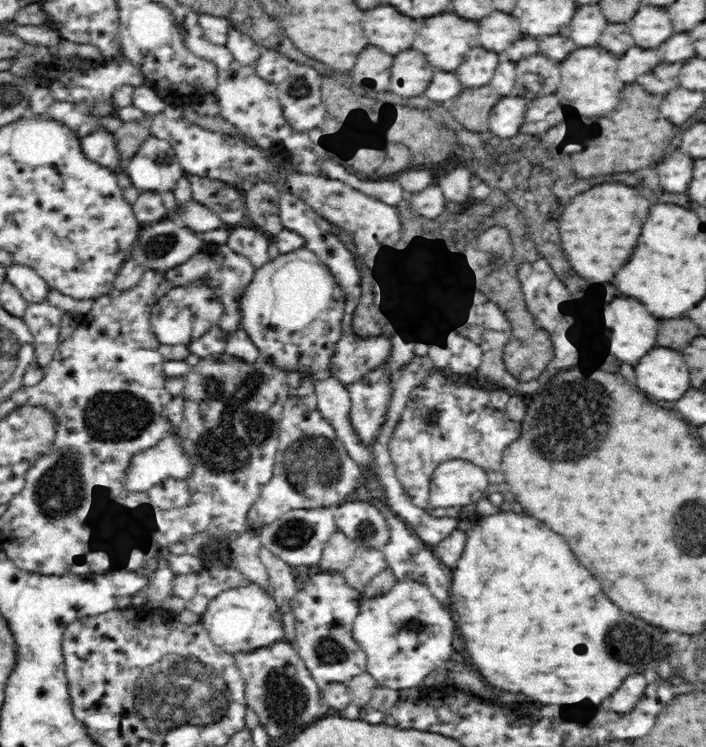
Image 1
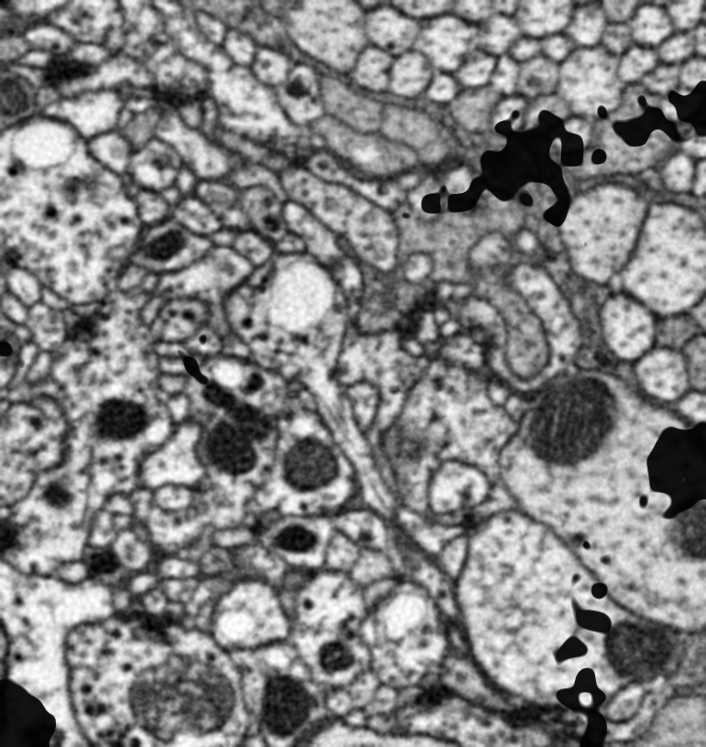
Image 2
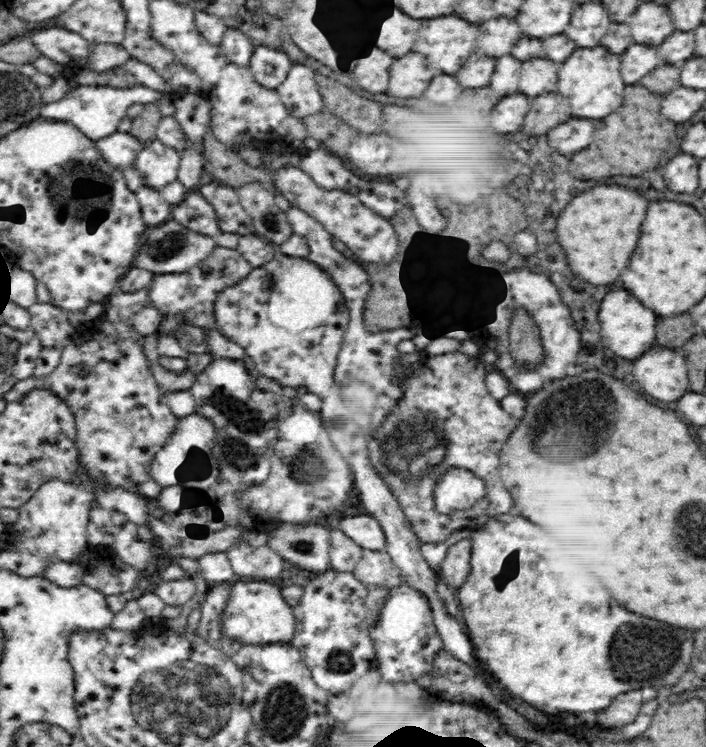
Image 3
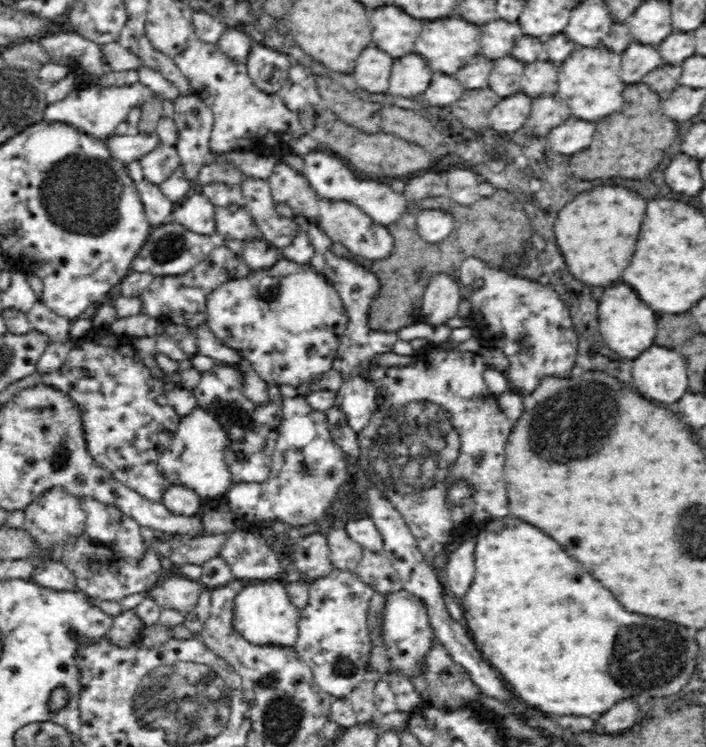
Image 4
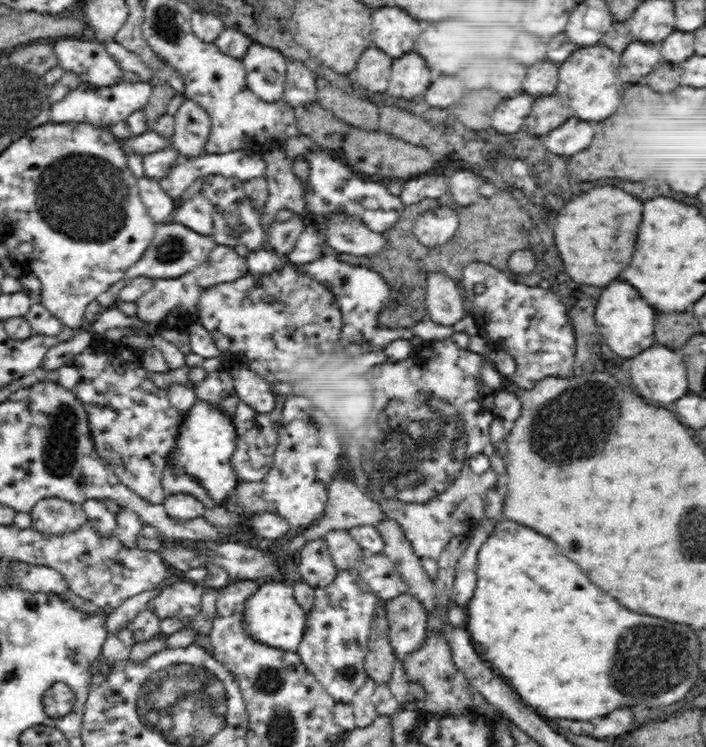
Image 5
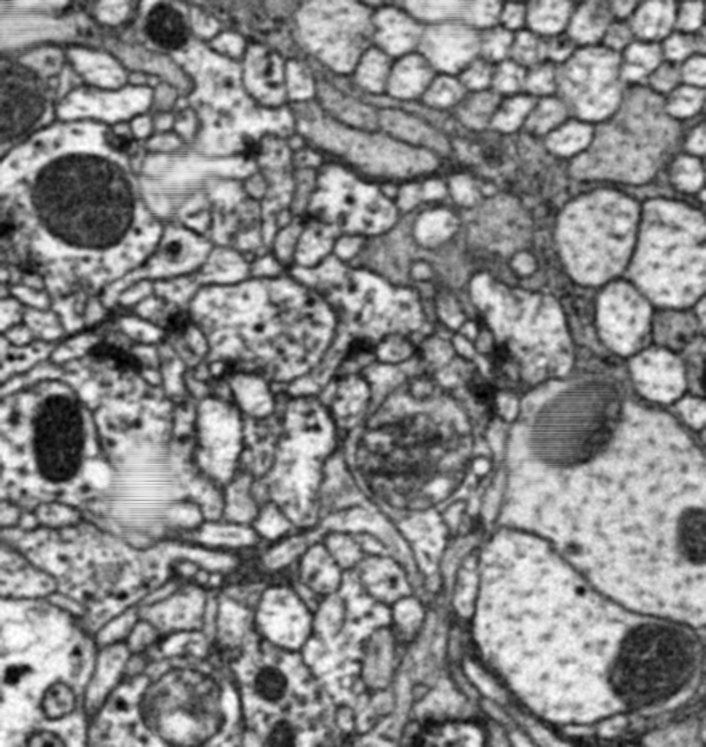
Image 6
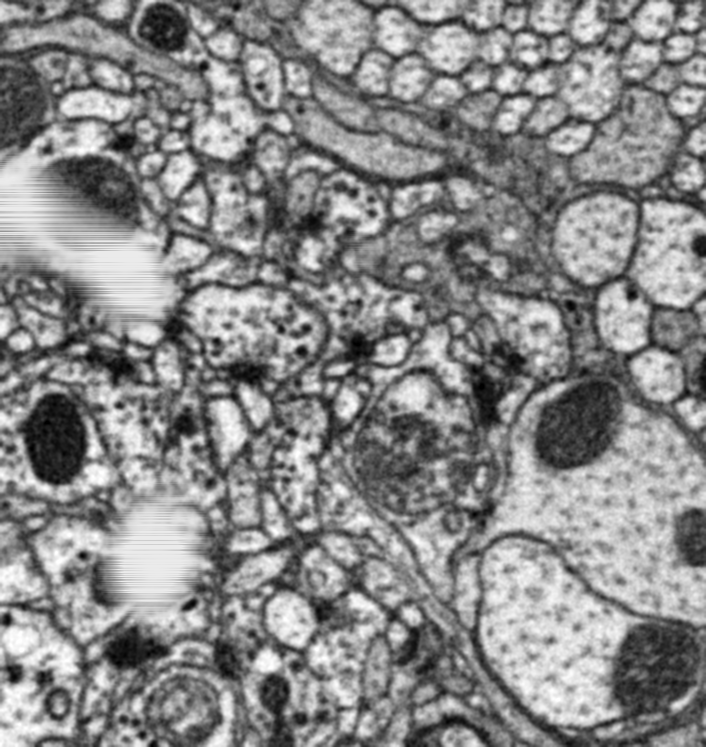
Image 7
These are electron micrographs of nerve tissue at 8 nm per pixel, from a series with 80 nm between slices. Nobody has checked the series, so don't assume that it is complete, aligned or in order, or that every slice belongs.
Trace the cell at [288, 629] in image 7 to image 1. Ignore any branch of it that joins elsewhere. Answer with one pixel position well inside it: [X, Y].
[246, 619]

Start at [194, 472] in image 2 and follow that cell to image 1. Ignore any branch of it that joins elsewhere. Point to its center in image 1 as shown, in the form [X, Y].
[168, 461]

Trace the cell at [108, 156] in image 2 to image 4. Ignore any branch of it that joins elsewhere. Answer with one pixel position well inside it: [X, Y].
[125, 148]

